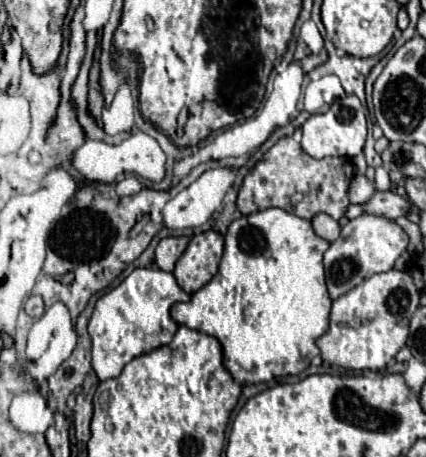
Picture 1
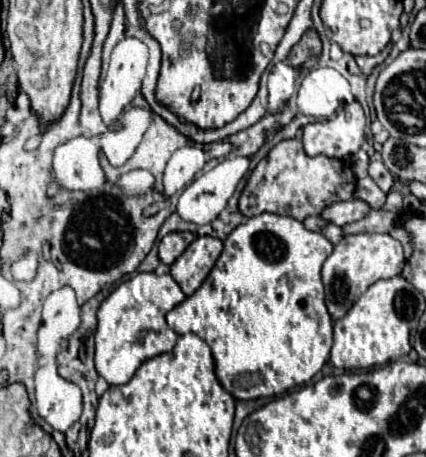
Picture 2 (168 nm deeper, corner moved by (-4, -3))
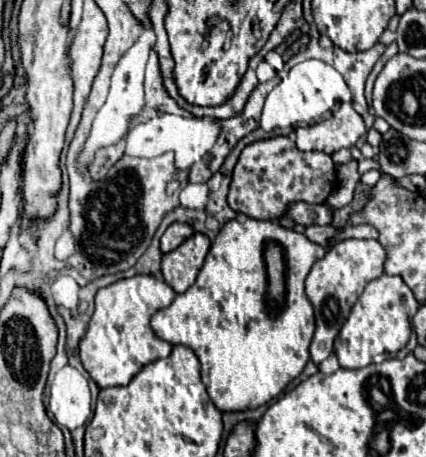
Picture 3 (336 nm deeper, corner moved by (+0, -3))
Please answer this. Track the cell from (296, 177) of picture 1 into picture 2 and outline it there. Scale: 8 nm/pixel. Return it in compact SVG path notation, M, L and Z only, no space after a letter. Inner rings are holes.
M297 138L283 140L255 166L241 196L239 210L243 216L257 216L259 212L275 212L303 222L307 216L319 214L325 206L341 200L351 200L355 190L355 176L351 166L329 156L307 156Z

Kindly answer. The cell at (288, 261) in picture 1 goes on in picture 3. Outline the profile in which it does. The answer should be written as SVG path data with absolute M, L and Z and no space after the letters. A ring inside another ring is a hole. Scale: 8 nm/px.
M247 218L241 224L237 220L229 220L219 230L219 236L213 240L195 284L187 292L177 294L169 308L155 312L155 316L151 318L151 326L159 338L167 340L173 346L189 346L197 354L201 362L203 384L207 386L213 404L221 412L251 410L267 404L269 400L279 396L311 360L309 346L315 334L315 314L313 304L305 294L305 278L311 272L315 260L321 260L323 256L325 250L319 244L311 242L305 234L283 228L277 222ZM269 244L281 246L285 260L285 288L281 296L273 296L269 292L265 264L265 250Z

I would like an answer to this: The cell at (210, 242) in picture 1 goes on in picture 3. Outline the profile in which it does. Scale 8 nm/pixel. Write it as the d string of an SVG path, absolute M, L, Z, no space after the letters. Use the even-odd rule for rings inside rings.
M193 234L189 240L185 240L175 252L169 252L163 256L161 272L165 282L175 292L185 292L197 278L205 256L211 248L211 240L203 234Z

